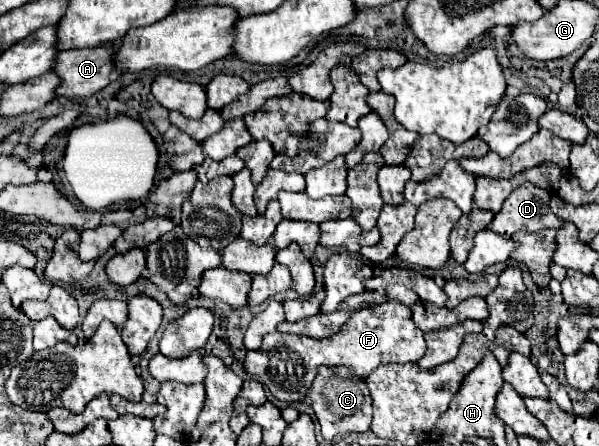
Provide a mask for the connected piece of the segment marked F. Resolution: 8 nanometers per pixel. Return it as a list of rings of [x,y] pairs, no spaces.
[[[388,301],[376,307],[366,307],[356,311],[346,325],[342,325],[336,337],[328,339],[308,339],[290,333],[268,333],[262,339],[258,351],[248,351],[244,359],[244,369],[264,383],[272,395],[282,403],[304,401],[318,367],[348,367],[356,377],[368,377],[376,367],[384,363],[416,363],[424,355],[426,343],[424,333],[416,329],[412,321],[412,311],[398,301]]]

